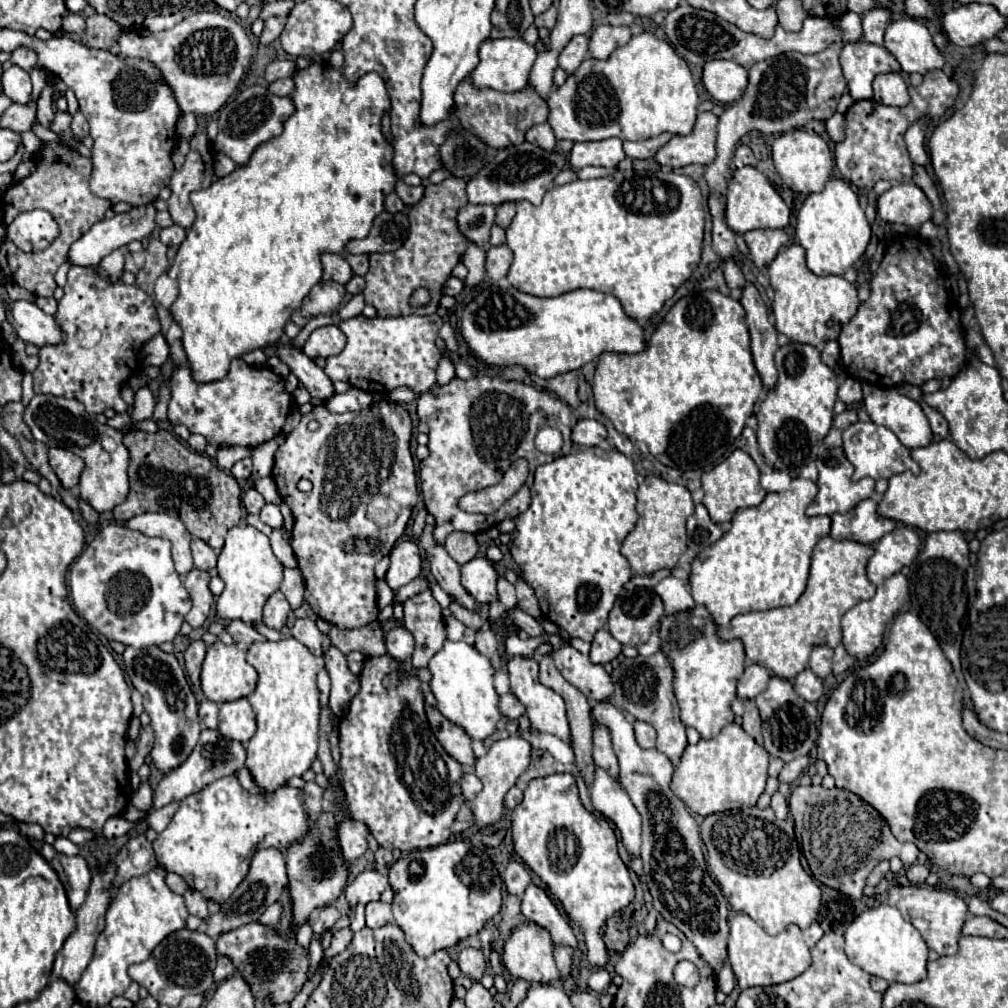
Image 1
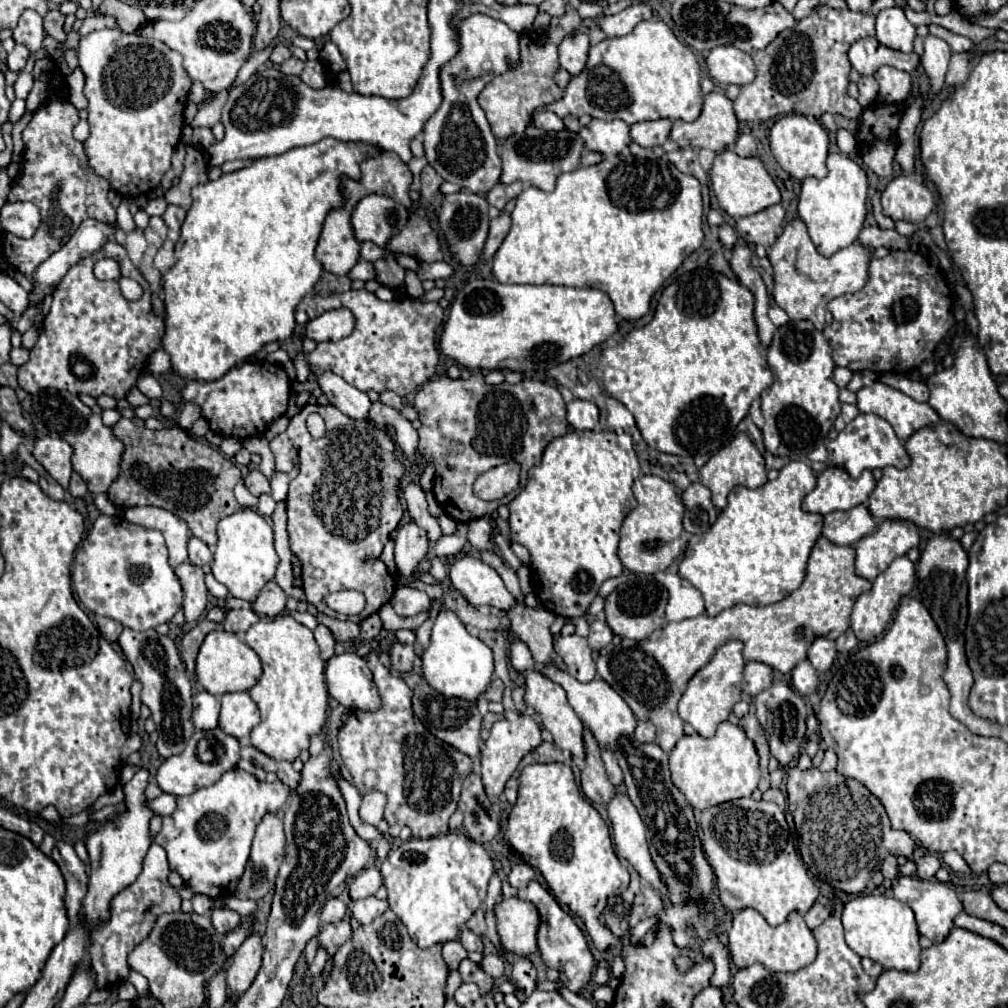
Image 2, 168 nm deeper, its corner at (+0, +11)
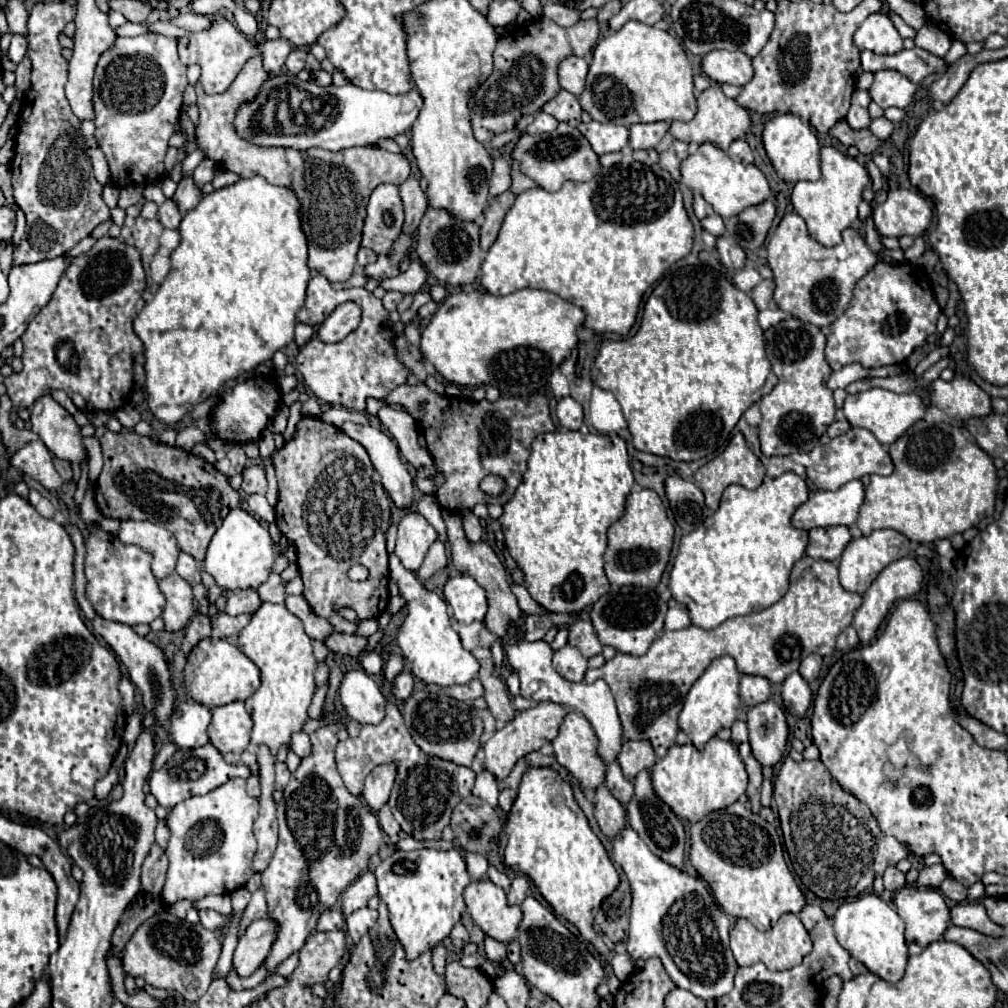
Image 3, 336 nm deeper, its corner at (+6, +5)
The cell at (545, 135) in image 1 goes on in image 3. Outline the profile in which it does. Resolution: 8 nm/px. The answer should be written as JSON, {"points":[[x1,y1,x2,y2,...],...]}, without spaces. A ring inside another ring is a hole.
{"points":[[539,111,537,113,537,117,535,117,535,121,531,123,531,125,527,125,527,133,529,135,539,135,539,133,551,133,551,131,555,131,557,129,557,125,559,125,559,121,555,119,555,117,551,117,551,115,547,115,547,113,543,113,543,111]]}

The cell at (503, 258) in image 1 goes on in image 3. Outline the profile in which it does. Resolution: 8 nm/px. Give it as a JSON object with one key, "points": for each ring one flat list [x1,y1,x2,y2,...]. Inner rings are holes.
{"points":[[505,191,503,195,497,195,489,201,489,207,485,211,485,221,481,225,481,249,483,251,489,251,489,247,495,243,501,223,505,219,505,213,513,205,513,201,515,201,515,195,511,191]]}

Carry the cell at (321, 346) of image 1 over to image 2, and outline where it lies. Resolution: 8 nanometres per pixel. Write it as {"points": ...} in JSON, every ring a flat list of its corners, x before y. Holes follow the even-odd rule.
{"points":[[339,307,325,311,317,319,307,323,307,337,313,341,339,341,349,337,355,329,355,317,349,309]]}

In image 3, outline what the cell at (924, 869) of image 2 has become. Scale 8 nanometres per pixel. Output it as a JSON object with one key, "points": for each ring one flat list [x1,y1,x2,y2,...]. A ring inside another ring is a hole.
{"points":[[943,865,923,867,923,869,919,871,917,885,919,885,919,887,933,887,933,889,937,889,945,877,947,877,947,871,945,871]]}

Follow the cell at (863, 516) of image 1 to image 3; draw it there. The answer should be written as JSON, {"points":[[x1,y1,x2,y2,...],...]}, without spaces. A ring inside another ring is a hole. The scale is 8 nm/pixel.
{"points":[[843,525,831,529,811,529,807,555,813,559,835,561,841,557,849,541,851,541,851,531,843,529]]}

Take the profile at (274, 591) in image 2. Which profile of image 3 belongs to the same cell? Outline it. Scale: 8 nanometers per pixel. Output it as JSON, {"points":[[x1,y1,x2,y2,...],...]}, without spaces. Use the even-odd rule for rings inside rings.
{"points":[[247,589,247,591,233,591,227,593,227,607,225,613,229,615,241,615,241,613,255,613,255,609,259,609,263,601,259,599,255,589]]}

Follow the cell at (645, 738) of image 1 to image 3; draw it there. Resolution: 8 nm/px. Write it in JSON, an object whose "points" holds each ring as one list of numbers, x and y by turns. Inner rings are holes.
{"points":[[647,739,625,741,619,753,619,765,627,779,633,779,641,769,649,769,655,765,655,751]]}

